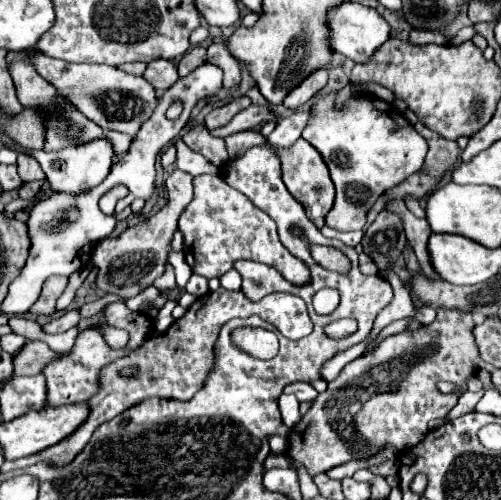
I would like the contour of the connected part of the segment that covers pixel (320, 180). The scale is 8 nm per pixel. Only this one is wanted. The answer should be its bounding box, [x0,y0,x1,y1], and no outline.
[276,140,334,228]

